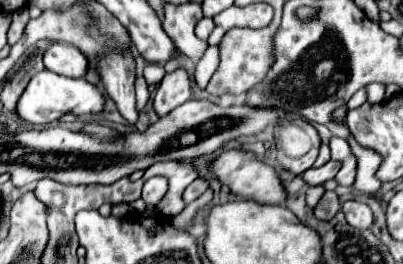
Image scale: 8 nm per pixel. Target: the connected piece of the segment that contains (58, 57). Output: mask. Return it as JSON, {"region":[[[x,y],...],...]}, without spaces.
{"region":[[[52,43],[44,53],[42,61],[48,71],[68,77],[84,77],[88,67],[86,57],[76,47],[64,43]]]}

